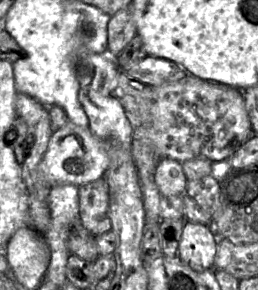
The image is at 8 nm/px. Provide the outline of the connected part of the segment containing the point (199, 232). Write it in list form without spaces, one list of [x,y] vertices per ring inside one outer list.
[[[185,221],[178,257],[193,271],[214,270],[218,240],[209,225]]]

